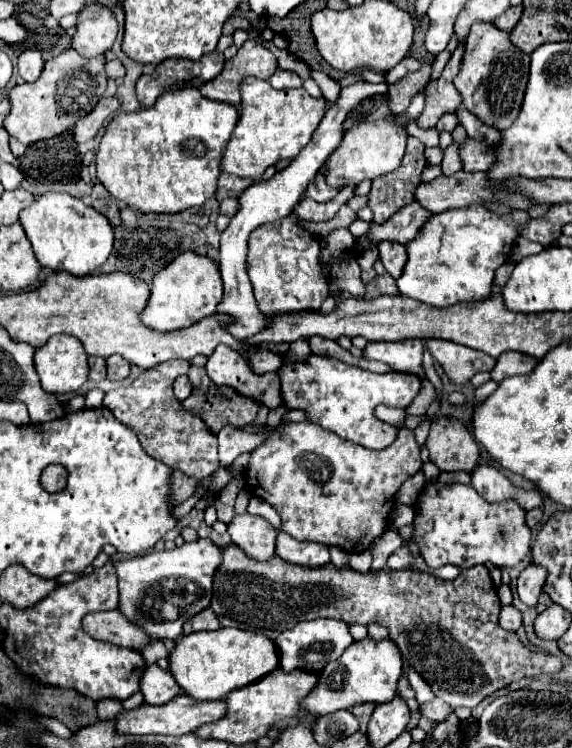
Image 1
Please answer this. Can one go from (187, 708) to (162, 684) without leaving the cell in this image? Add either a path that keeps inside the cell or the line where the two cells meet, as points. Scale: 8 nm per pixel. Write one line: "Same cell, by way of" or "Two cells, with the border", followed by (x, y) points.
Two cells, with the border (145, 701), (149, 702), (151, 705), (164, 705), (165, 703), (169, 703), (169, 701), (172, 701), (173, 697), (180, 695), (180, 692), (182, 692)

